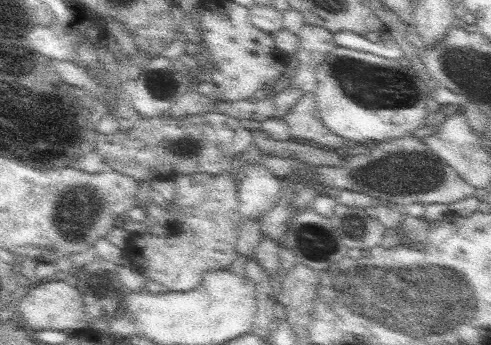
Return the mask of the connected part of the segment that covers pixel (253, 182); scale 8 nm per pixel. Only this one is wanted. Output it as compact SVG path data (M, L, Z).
M251 164L245 170L233 172L237 182L237 200L239 200L239 216L243 220L247 218L263 218L271 210L273 204L277 204L279 184L269 170L265 170L259 164Z

